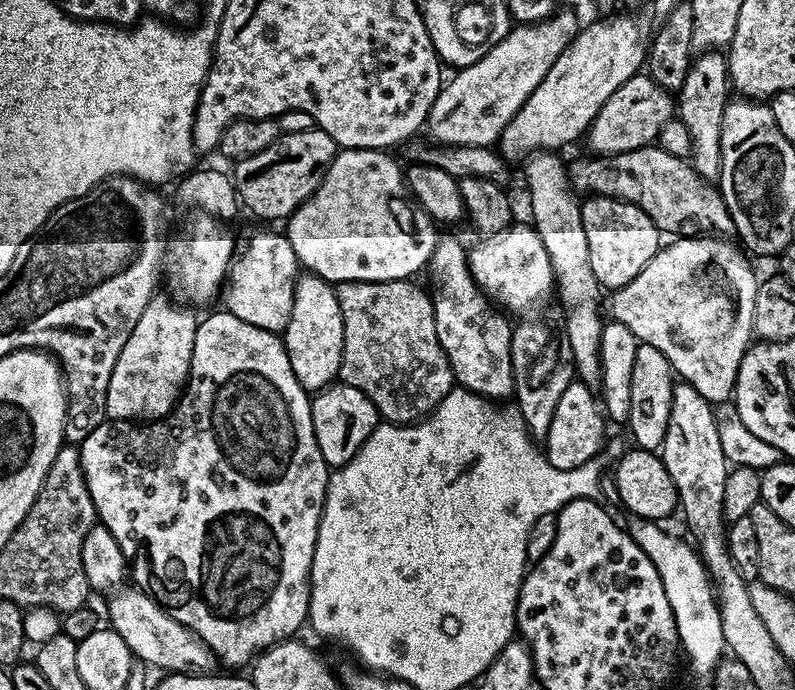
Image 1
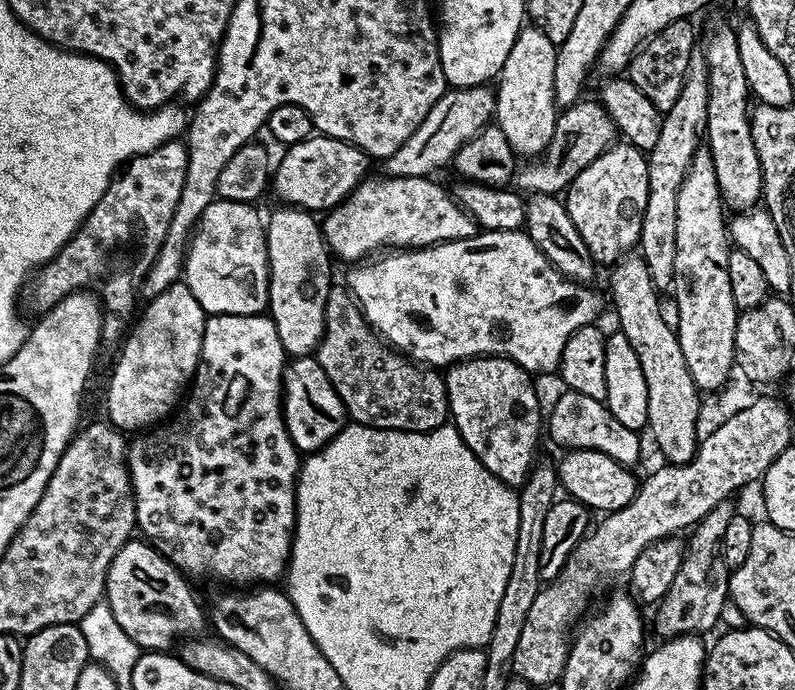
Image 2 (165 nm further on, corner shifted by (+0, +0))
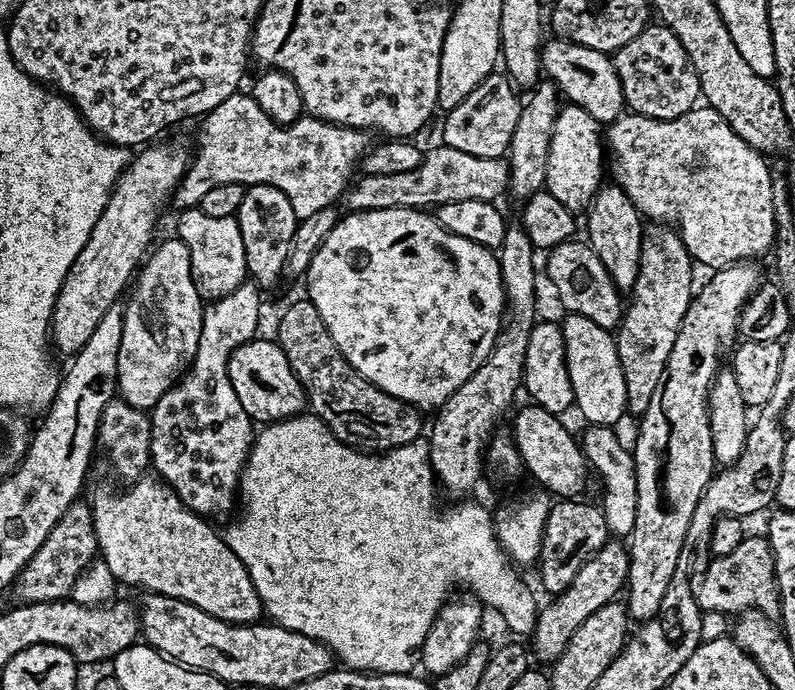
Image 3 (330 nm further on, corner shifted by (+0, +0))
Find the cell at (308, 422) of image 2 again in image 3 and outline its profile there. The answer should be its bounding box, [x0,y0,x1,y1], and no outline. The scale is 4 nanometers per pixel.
[227,338,307,423]

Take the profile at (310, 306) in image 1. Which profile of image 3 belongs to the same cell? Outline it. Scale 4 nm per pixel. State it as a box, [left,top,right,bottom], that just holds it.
[235,184,298,290]

